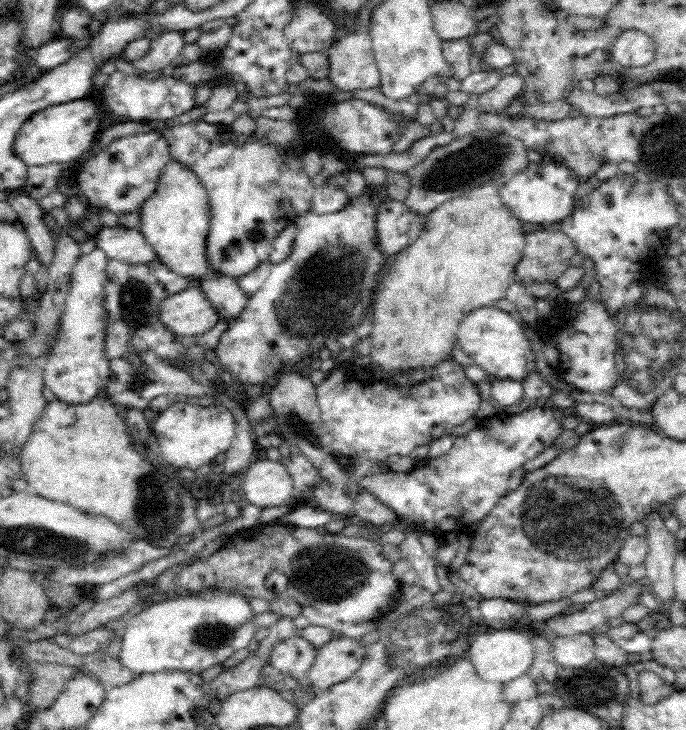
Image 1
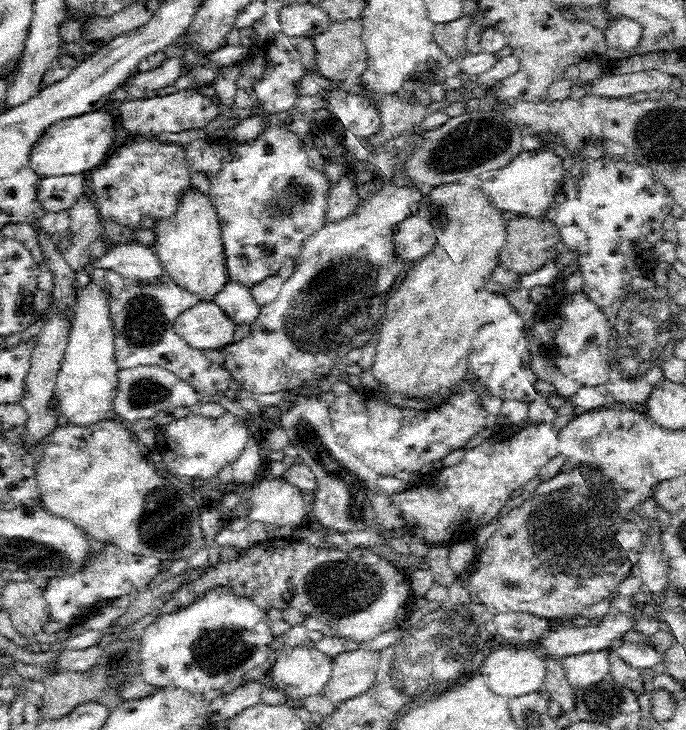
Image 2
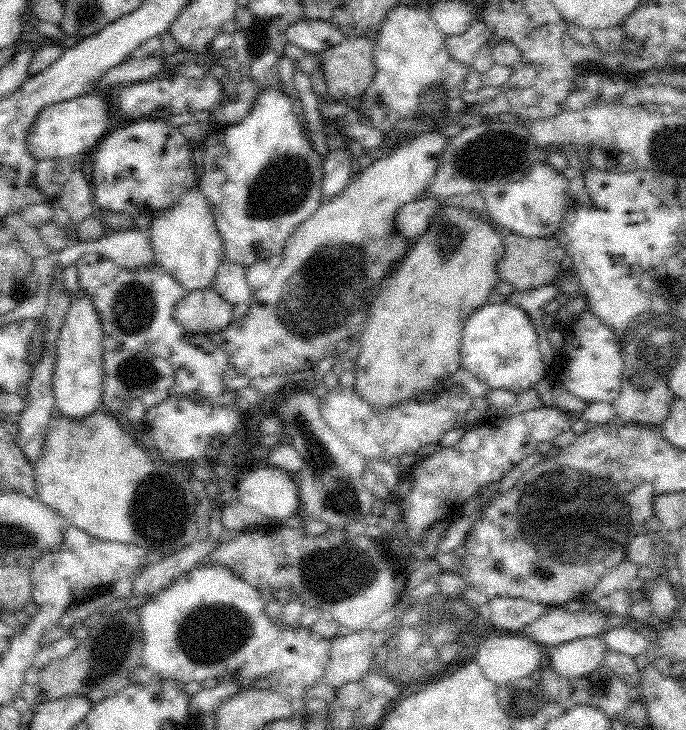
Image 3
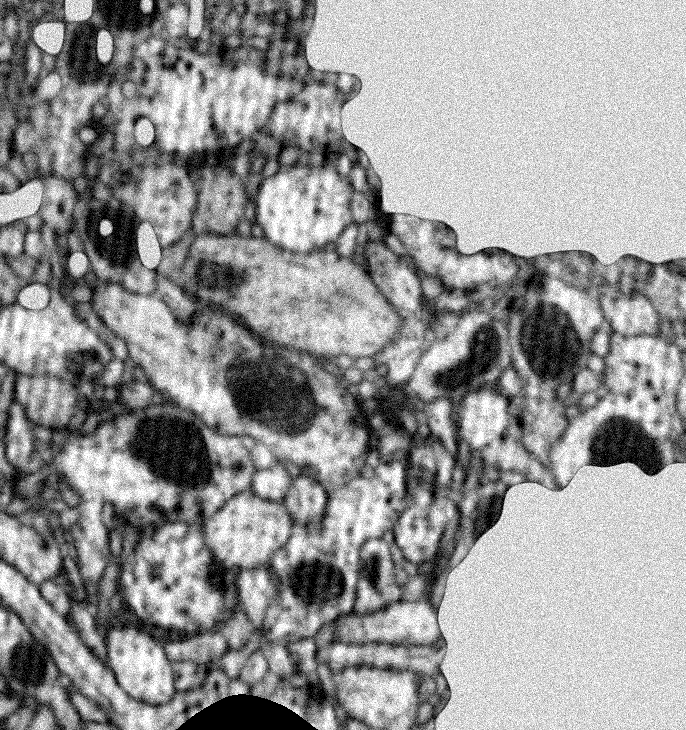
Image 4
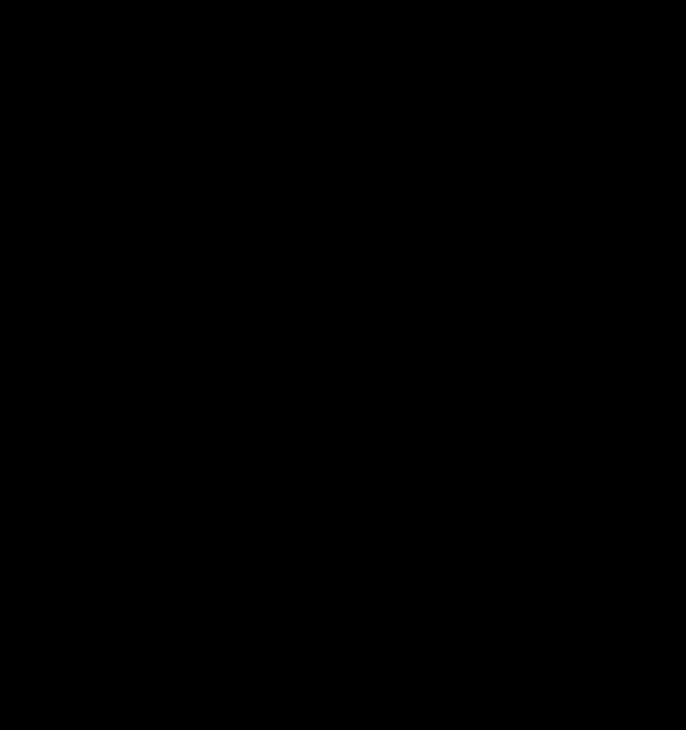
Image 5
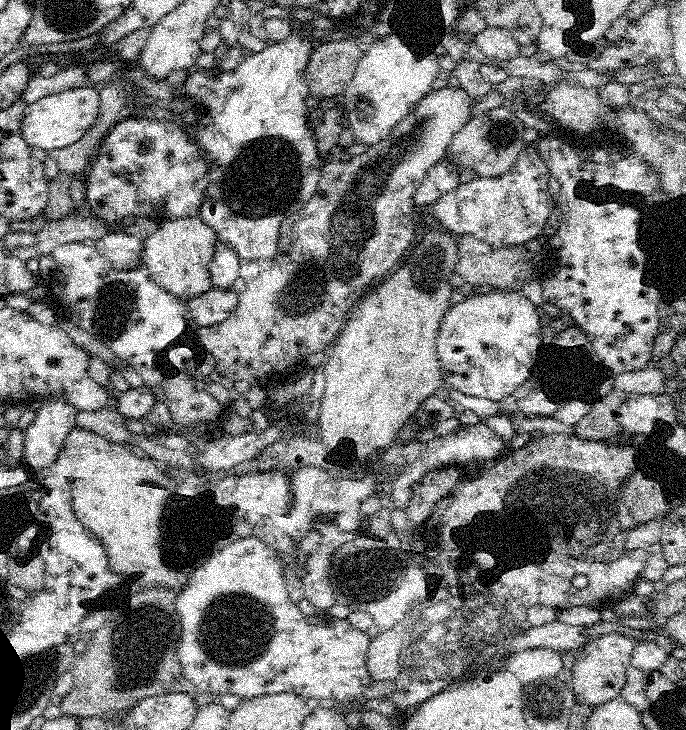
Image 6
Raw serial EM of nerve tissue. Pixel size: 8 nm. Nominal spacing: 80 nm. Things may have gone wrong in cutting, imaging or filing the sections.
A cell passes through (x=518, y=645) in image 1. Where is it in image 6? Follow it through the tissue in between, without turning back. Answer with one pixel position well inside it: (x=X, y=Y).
(x=529, y=666)

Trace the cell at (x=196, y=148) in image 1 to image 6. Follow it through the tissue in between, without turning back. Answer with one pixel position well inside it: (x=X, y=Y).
(x=264, y=166)

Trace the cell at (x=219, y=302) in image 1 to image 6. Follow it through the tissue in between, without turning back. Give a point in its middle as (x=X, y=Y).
(x=225, y=269)

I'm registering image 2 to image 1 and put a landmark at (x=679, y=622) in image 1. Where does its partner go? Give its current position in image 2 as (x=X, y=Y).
(x=669, y=607)

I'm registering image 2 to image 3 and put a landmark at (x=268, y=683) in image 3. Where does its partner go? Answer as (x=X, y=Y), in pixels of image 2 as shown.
(x=278, y=698)

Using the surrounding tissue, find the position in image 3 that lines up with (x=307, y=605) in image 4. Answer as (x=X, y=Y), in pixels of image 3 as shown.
(x=110, y=298)

